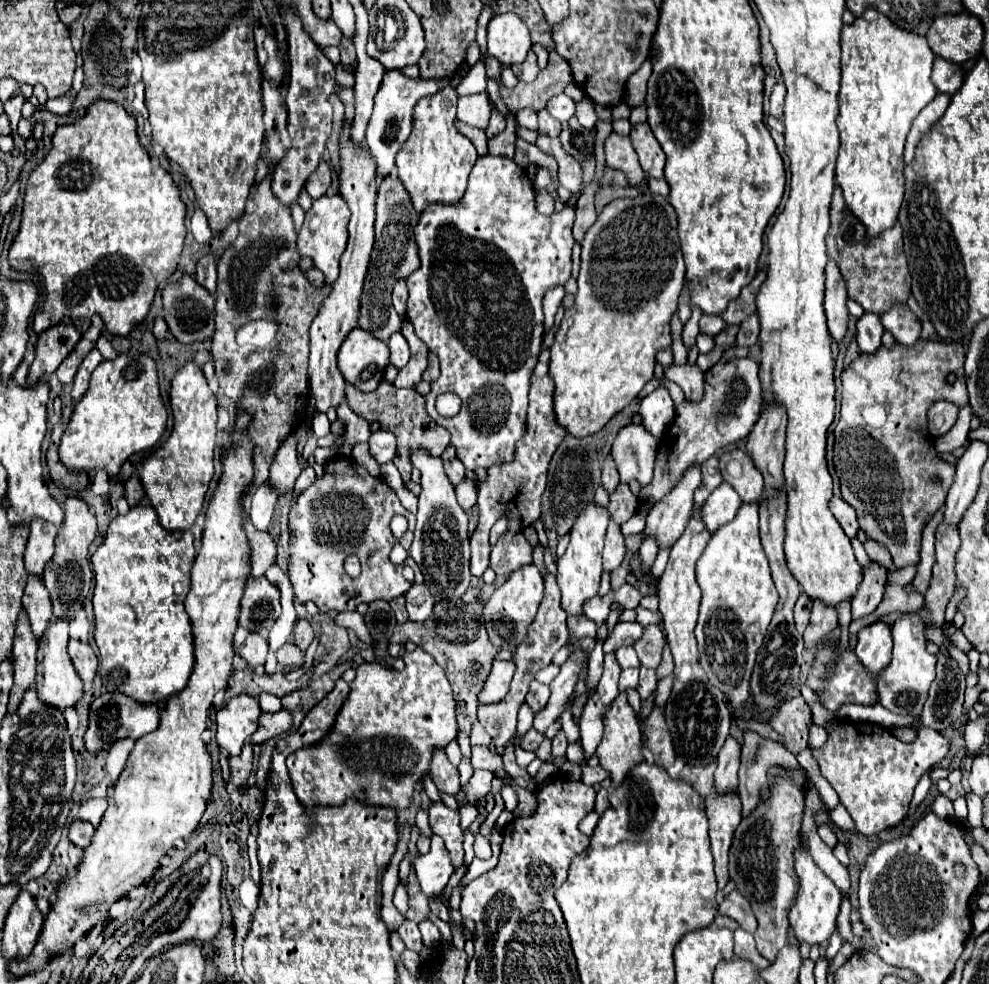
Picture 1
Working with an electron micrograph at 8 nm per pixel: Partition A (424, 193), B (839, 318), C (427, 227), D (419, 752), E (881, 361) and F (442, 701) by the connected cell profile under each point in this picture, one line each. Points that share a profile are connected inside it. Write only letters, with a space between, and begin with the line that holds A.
A
B
C
D F
E

